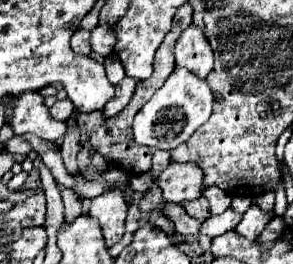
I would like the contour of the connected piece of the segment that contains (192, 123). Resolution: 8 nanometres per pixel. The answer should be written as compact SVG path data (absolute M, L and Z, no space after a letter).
M175 69L165 81L165 85L159 91L155 91L151 101L145 103L135 115L133 139L139 145L171 151L183 141L187 141L197 131L197 127L201 127L209 119L213 101L213 93L203 79L195 77L187 69Z

